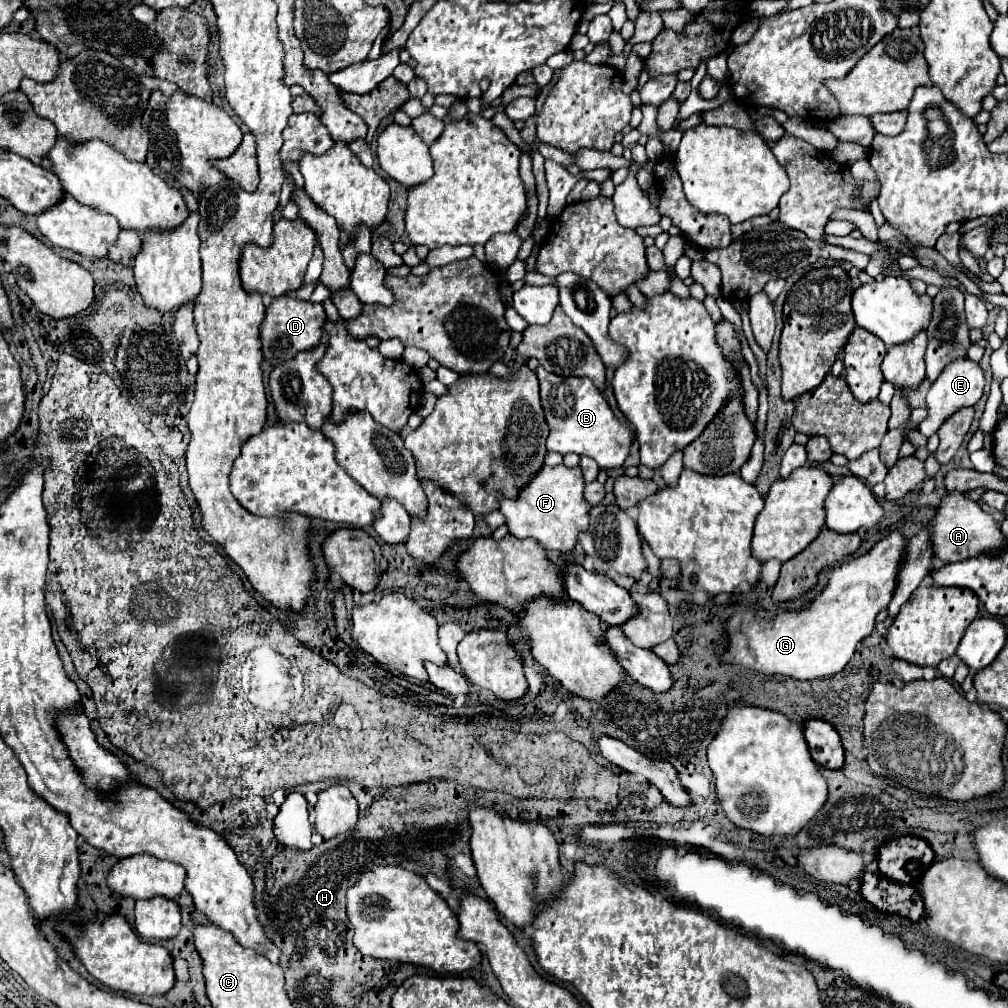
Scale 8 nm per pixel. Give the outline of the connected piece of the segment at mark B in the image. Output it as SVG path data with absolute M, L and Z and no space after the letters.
M542 366L536 368L536 376L540 380L540 400L542 400L542 408L544 408L544 418L546 418L546 424L550 428L550 434L548 434L548 440L546 440L548 452L558 452L558 454L574 452L578 456L588 456L588 458L596 460L602 470L620 468L624 464L626 456L628 456L628 450L630 450L630 444L632 444L632 432L616 420L616 416L612 414L606 398L592 384L592 380L556 376L556 374L546 372Z

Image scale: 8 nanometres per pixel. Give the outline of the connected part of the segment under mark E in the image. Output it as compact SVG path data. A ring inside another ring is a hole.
M966 358L966 360L954 360L952 364L948 364L948 368L944 368L944 372L932 384L932 388L930 388L930 392L926 396L928 418L918 426L918 430L926 438L930 438L940 428L940 424L948 416L952 416L956 410L960 410L962 406L974 406L982 398L982 388L984 388L984 372L982 372L980 364L972 362L970 358Z

